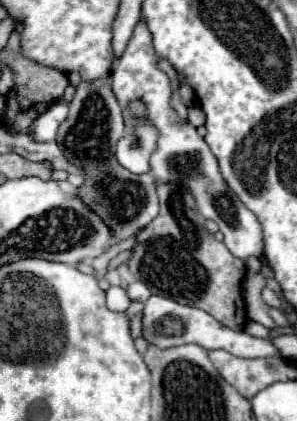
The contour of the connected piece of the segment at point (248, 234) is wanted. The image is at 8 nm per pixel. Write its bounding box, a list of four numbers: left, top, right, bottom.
[113,22,265,260]

